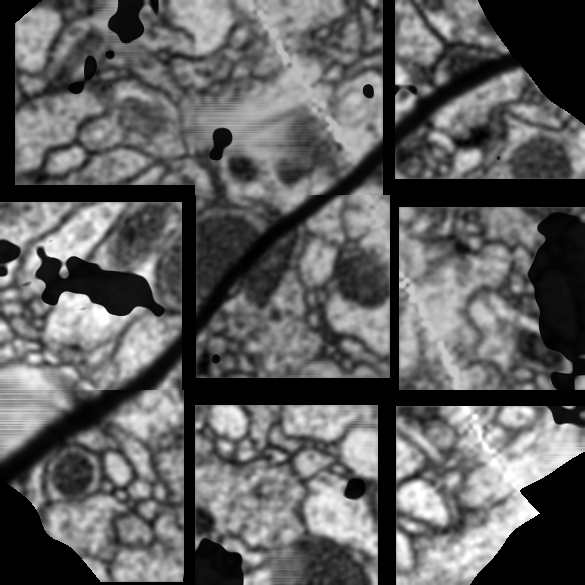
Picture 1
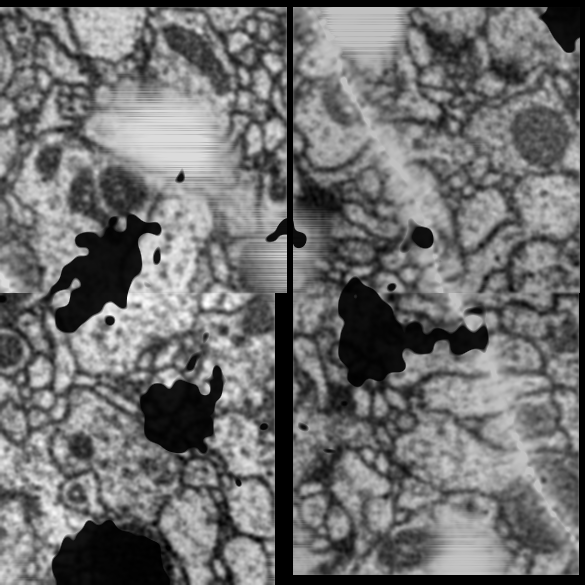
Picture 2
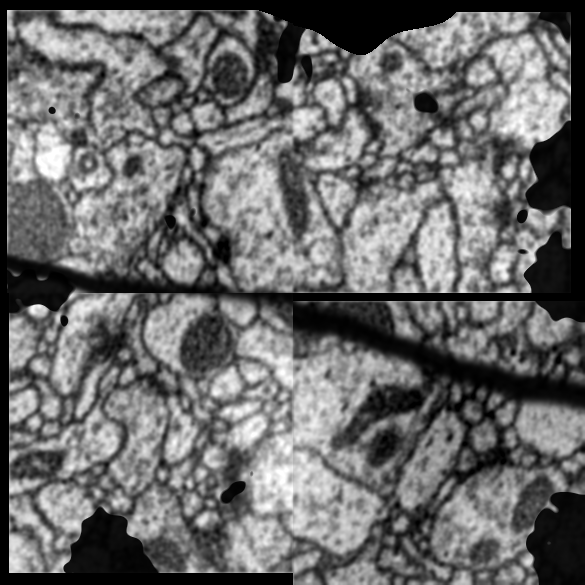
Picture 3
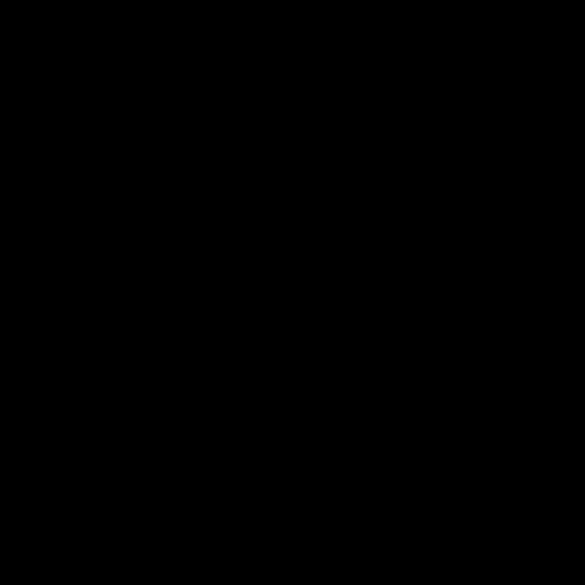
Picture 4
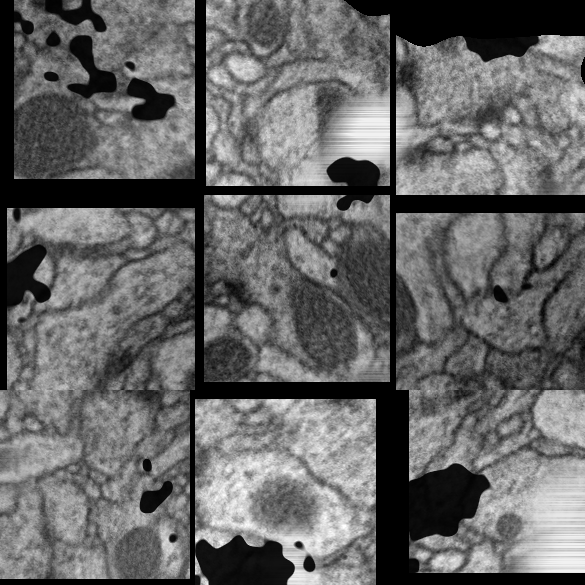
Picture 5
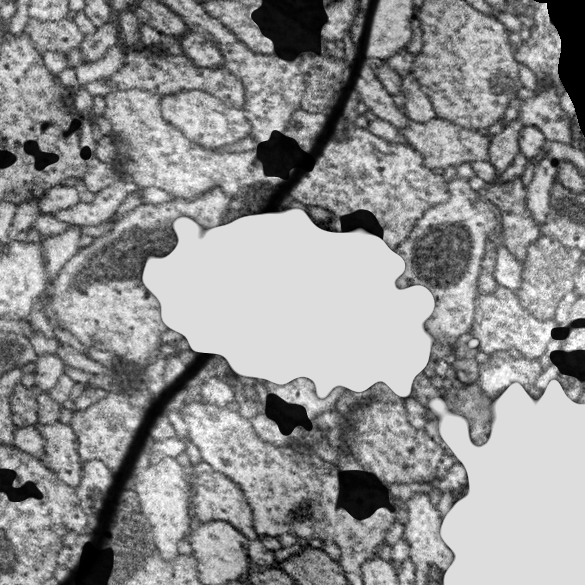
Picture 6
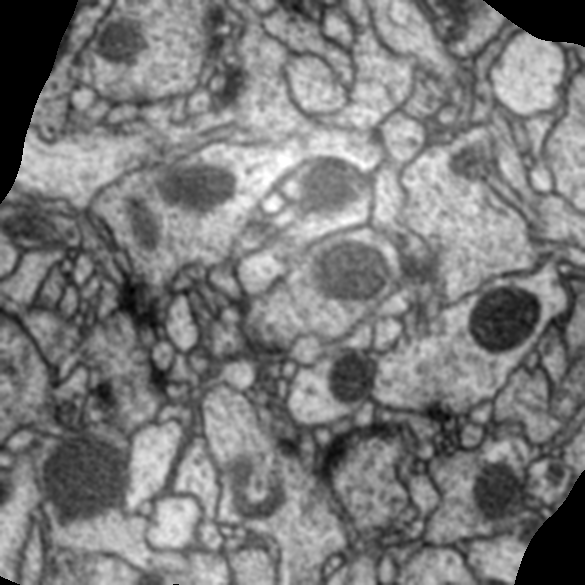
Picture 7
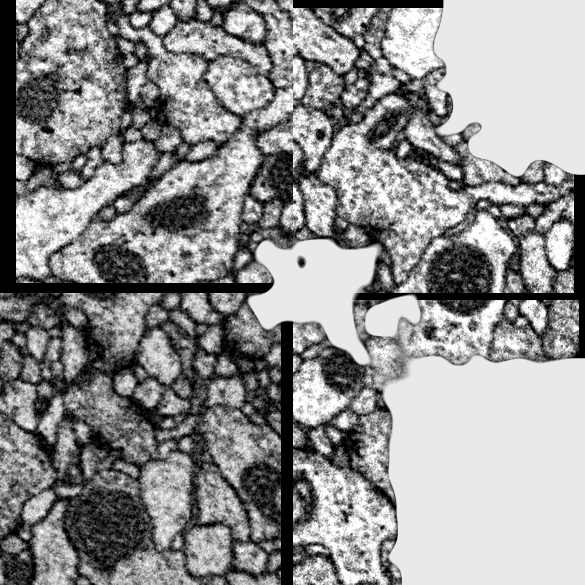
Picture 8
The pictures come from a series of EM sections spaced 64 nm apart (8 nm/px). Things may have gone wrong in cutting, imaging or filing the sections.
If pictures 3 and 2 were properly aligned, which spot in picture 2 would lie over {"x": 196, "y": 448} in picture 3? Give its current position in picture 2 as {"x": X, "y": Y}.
{"x": 428, "y": 90}

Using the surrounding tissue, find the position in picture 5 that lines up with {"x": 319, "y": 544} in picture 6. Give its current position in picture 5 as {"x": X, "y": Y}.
{"x": 28, "y": 373}

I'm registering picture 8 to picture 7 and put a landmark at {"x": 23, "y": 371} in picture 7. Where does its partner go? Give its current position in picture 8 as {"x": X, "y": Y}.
{"x": 9, "y": 447}

